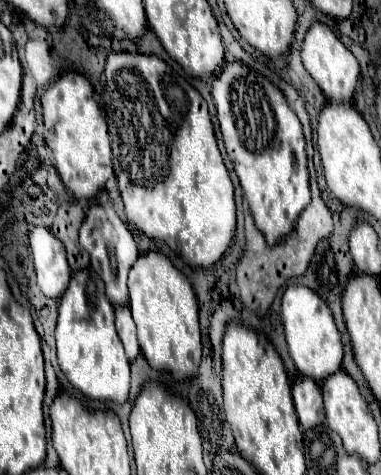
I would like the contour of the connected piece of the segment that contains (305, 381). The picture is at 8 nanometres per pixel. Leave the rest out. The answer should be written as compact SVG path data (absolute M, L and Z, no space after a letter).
M308 377L298 379L292 387L292 399L294 399L300 427L312 429L312 427L324 423L322 391L314 381L310 381Z

